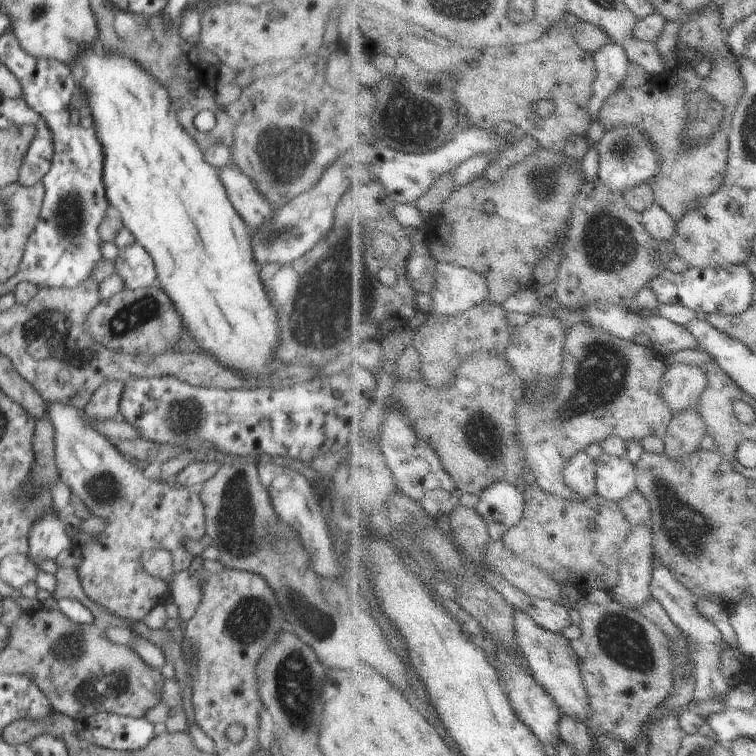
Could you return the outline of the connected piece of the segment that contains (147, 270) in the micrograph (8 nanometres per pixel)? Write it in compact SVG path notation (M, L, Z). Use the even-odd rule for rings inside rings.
M138 243L126 248L118 248L118 255L114 262L116 276L120 276L126 284L126 289L134 290L146 286L157 284L156 268L146 254L146 250Z

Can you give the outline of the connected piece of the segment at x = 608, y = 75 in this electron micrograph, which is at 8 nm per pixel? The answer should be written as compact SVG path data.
M610 43L604 46L600 52L594 53L598 78L594 84L594 98L590 118L595 123L600 118L600 112L608 98L620 92L620 84L628 78L630 72L630 57L624 46L618 43Z

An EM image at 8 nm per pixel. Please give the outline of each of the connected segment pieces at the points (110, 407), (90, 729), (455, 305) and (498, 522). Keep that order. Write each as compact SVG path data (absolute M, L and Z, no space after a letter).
M118 380L102 383L89 398L83 415L98 422L116 419L119 416L119 402L124 390L124 382Z
M98 712L77 721L78 738L107 749L136 751L155 737L154 725L144 717L118 716L118 713Z
M438 262L438 268L436 270L436 282L438 282L438 288L436 292L433 292L433 309L431 312L426 313L427 320L431 316L442 316L442 318L448 318L448 316L459 316L468 312L480 304L484 304L490 300L490 294L492 294L492 286L490 286L490 280L486 276L482 276L482 273L478 274L476 270L470 268L461 267L457 264Z
M498 482L488 488L480 497L479 512L487 520L493 540L504 540L508 532L517 527L525 519L527 500L522 489L515 487L510 482Z

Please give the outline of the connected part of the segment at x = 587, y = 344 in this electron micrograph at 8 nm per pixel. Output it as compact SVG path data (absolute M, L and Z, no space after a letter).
M587 321L571 326L568 335L564 352L564 378L561 379L561 388L552 402L542 400L542 404L538 404L524 388L518 387L516 391L519 438L526 452L526 460L546 492L562 496L566 500L587 500L570 485L567 464L578 452L588 450L595 442L602 446L604 440L608 440L610 436L621 436L627 441L638 442L652 435L665 437L675 416L662 394L662 384L670 366L664 355L658 358L654 347L641 346L632 340L596 330Z

